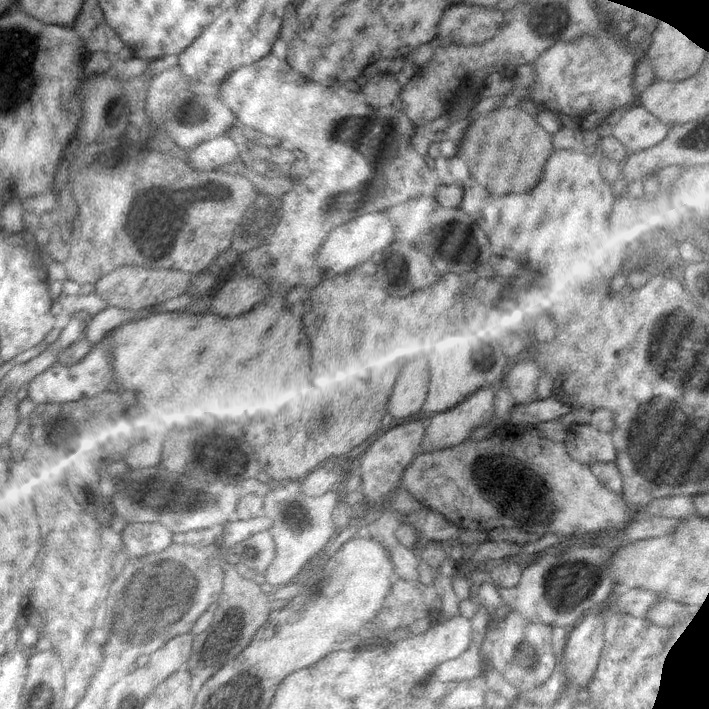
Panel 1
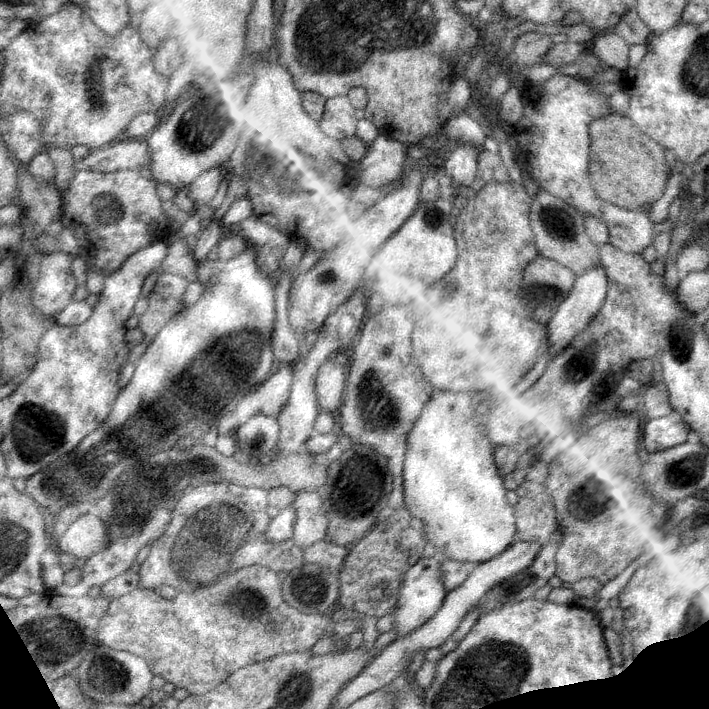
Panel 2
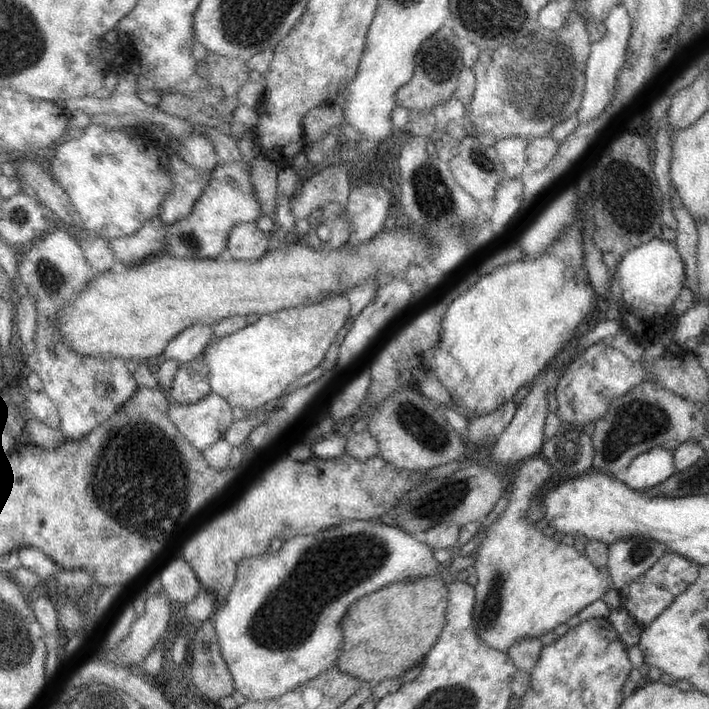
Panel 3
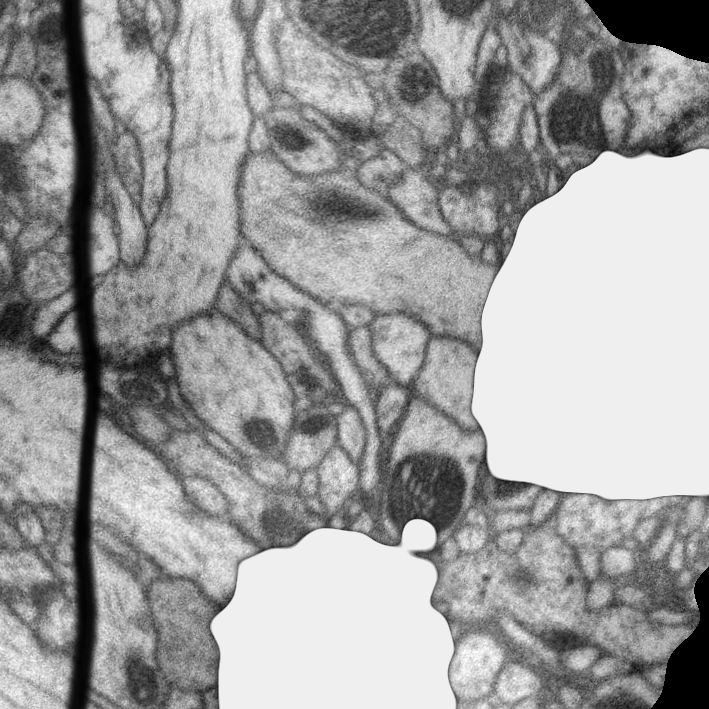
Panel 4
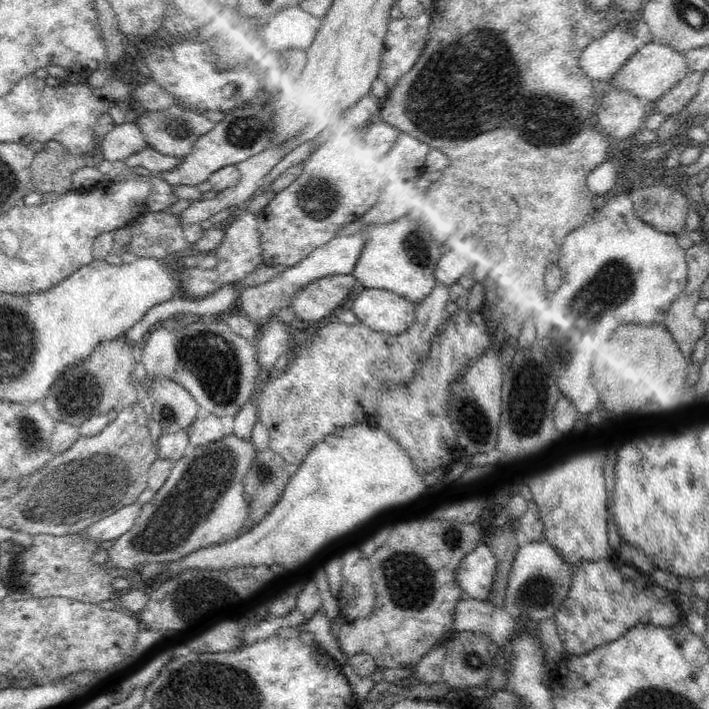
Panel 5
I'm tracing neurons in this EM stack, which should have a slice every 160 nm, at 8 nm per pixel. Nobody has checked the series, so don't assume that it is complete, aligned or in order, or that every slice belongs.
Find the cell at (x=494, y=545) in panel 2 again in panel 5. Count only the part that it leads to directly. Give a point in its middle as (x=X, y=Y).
(x=341, y=509)

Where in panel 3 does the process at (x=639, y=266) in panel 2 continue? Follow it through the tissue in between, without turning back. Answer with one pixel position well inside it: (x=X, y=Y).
(x=530, y=582)

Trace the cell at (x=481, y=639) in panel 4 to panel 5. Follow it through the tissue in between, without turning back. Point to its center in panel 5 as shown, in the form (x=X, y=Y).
(x=650, y=74)

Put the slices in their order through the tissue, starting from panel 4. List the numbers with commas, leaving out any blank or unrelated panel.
4, 3, 5, 1, 2

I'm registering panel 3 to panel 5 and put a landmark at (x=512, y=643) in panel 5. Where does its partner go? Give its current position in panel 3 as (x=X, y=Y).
(x=703, y=514)

